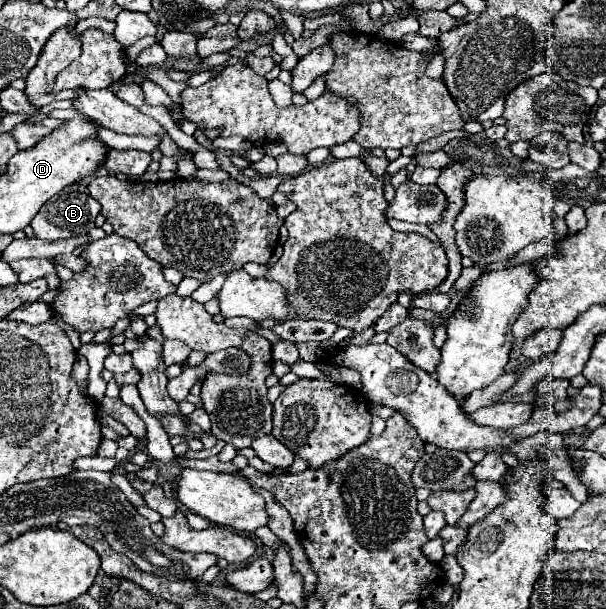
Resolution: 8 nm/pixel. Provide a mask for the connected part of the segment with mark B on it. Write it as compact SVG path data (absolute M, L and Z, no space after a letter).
M76 182L72 186L66 186L56 196L52 196L40 208L40 212L34 216L30 226L34 228L36 238L42 238L42 240L64 240L64 238L72 238L72 236L84 236L94 228L94 220L96 220L98 212L100 212L100 204L88 194L86 184Z

